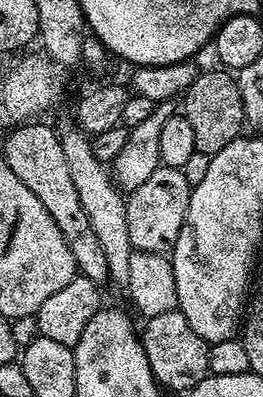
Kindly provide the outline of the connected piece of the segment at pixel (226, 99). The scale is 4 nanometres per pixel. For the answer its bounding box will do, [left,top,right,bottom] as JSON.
[182,70,246,157]

